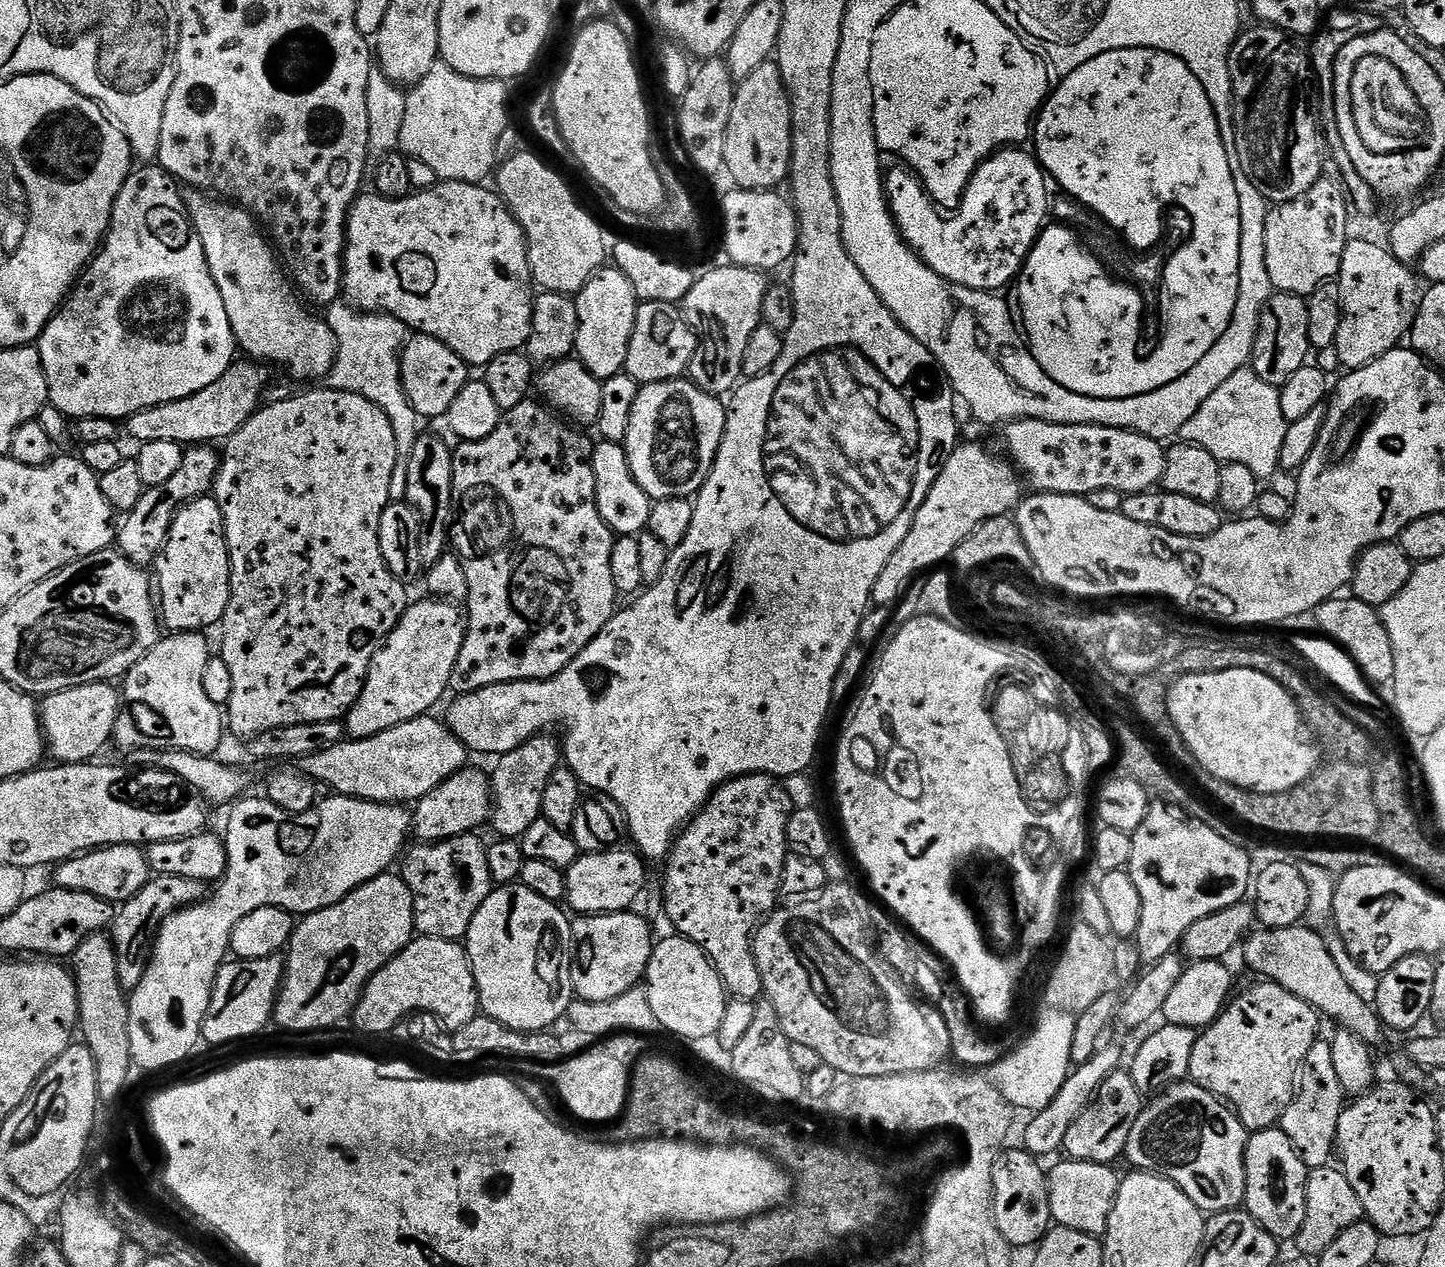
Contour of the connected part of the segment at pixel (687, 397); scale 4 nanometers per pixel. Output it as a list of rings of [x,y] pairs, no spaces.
[[[688,378],[654,382],[641,387],[634,402],[634,410],[630,410],[630,430],[626,434],[623,446],[628,451],[630,470],[638,486],[646,490],[646,494],[653,502],[679,496],[695,497],[700,487],[707,482],[728,421],[725,405],[722,406],[720,403],[717,397],[702,390]]]

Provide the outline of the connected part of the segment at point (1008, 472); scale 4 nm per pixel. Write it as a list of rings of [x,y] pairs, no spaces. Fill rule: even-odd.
[[[964,443],[948,455],[948,461],[936,475],[934,486],[930,486],[922,506],[914,514],[914,522],[906,538],[902,538],[902,546],[890,554],[886,570],[882,570],[878,582],[874,582],[873,605],[894,605],[911,576],[943,565],[940,563],[951,558],[957,546],[982,522],[1009,515],[1015,509],[1022,499],[1022,477],[1003,455],[1000,456],[980,444]]]

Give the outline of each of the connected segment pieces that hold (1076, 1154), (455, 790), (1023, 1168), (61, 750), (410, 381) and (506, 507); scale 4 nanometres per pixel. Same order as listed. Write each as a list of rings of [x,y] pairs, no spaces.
[[[1117,1070],[1109,1074],[1106,1082],[1098,1086],[1096,1097],[1078,1114],[1074,1124],[1066,1130],[1063,1151],[1067,1159],[1115,1165],[1116,1159],[1124,1156],[1124,1147],[1130,1138],[1132,1121],[1138,1118],[1141,1107],[1142,1094],[1134,1086],[1131,1071]]]
[[[465,766],[455,772],[446,782],[434,786],[430,794],[415,801],[412,812],[411,835],[422,844],[437,844],[439,840],[449,840],[455,836],[467,836],[479,824],[487,825],[492,811],[492,786],[487,775],[484,776],[473,766]]]
[[[1005,1147],[1000,1153],[1000,1157],[994,1162],[992,1171],[992,1217],[998,1226],[998,1234],[1006,1238],[1006,1242],[1013,1249],[1031,1249],[1039,1245],[1049,1228],[1053,1227],[1054,1221],[1052,1211],[1048,1205],[1048,1176],[1040,1169],[1041,1161],[1033,1156],[1031,1152],[1024,1151],[1023,1147]]]
[[[112,682],[83,684],[61,692],[48,693],[38,704],[47,755],[53,756],[56,764],[95,761],[99,757],[96,755],[107,746],[108,740],[110,744],[113,739],[121,699],[117,685]]]
[[[416,334],[404,345],[400,354],[400,377],[406,398],[414,406],[417,416],[425,421],[447,417],[454,398],[462,391],[470,379],[470,365],[450,346],[438,342],[438,338]]]
[[[539,399],[523,400],[514,410],[503,413],[490,438],[469,440],[455,445],[452,453],[452,506],[454,519],[450,525],[450,544],[455,555],[460,557],[462,570],[466,570],[466,627],[462,650],[458,650],[458,662],[454,662],[454,674],[450,674],[449,689],[453,693],[477,692],[486,686],[518,682],[519,680],[548,680],[561,670],[610,622],[618,611],[618,593],[614,586],[614,573],[610,571],[610,554],[614,533],[598,514],[596,505],[596,483],[592,469],[594,440],[583,436],[571,423],[553,414]]]

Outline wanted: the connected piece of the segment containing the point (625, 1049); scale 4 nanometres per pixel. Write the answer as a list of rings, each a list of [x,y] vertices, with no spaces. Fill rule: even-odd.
[[[612,1034],[601,1039],[593,1046],[585,1047],[583,1052],[578,1052],[567,1060],[560,1060],[557,1064],[541,1063],[536,1076],[545,1085],[552,1084],[554,1091],[560,1095],[560,1100],[580,1120],[588,1124],[604,1124],[607,1120],[615,1121],[623,1113],[628,1102],[628,1088],[632,1084],[632,1067],[636,1061],[645,1055],[646,1048],[639,1035],[636,1034]]]

